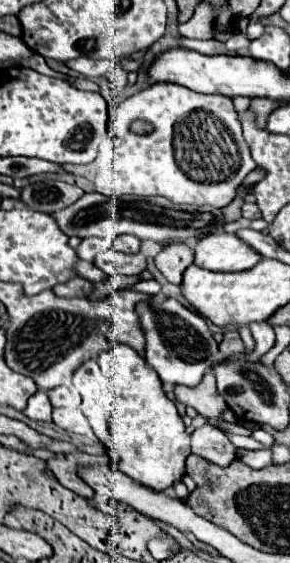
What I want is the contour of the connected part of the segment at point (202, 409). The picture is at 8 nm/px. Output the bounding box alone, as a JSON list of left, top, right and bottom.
[174,371,228,421]

